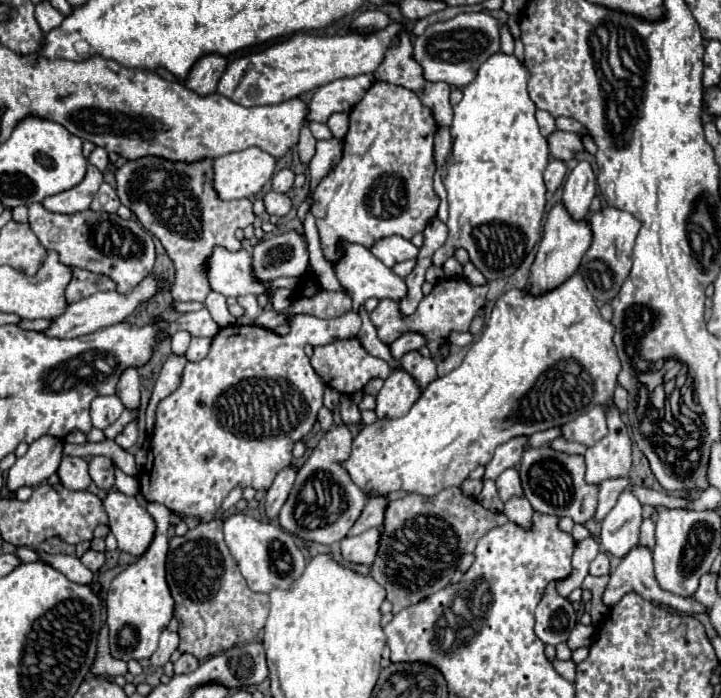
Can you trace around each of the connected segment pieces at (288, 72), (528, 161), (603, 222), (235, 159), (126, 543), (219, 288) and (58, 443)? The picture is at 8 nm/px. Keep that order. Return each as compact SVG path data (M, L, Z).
M390 23L384 31L374 31L370 35L332 35L318 37L296 33L288 39L272 43L270 47L234 59L224 75L218 81L218 93L232 99L238 105L254 107L254 105L276 105L288 99L294 99L306 91L318 89L340 77L354 77L360 73L374 73L382 63L382 57L390 43L396 41L396 33L400 31L398 23Z
M502 51L490 55L480 67L478 67L478 73L476 73L476 79L472 83L468 83L466 87L462 87L462 101L454 107L454 121L450 125L450 135L452 135L452 155L448 157L448 163L444 167L444 175L442 175L442 183L448 191L448 205L450 205L450 219L448 219L448 229L450 229L450 235L446 239L446 243L434 253L432 261L436 267L442 267L442 263L446 261L446 257L452 257L454 249L456 247L464 247L468 253L470 253L470 261L484 273L484 277L488 281L492 279L500 279L500 277L508 277L512 275L520 263L524 261L524 257L532 251L532 247L540 241L540 233L542 233L542 217L544 217L544 207L546 207L546 187L544 187L544 181L542 181L542 173L550 161L550 151L548 151L548 141L546 137L540 135L540 129L538 129L538 123L536 123L536 105L534 101L530 99L528 95L528 79L530 79L530 71L528 67L516 57L516 55L506 55Z
M606 205L600 211L590 213L588 225L592 229L592 245L584 253L582 263L578 267L578 273L584 277L588 291L598 301L610 303L618 295L622 283L626 281L626 277L630 273L630 267L632 267L632 259L630 259L632 257L632 247L634 247L634 241L636 241L636 235L638 235L642 223L636 217L632 217L630 213Z
M248 147L214 159L214 189L224 201L256 195L274 175L276 157Z
M116 489L108 491L102 503L108 513L108 527L118 541L118 549L138 557L138 553L150 545L150 537L154 537L154 519L134 497Z
M214 247L212 255L206 259L206 265L204 265L210 289L226 297L264 293L266 285L260 281L254 281L250 261L252 257L244 247L240 251Z
M44 435L30 443L26 455L16 459L12 469L8 471L8 489L16 491L22 485L36 487L38 483L46 481L52 473L56 473L62 461L62 449L64 439L52 435Z

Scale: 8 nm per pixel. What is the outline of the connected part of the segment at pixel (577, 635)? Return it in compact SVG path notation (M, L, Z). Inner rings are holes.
M576 625L574 631L570 633L570 639L568 639L568 647L574 651L578 647L584 647L584 645L590 645L592 643L592 637L594 637L594 629L592 627L584 627L584 625Z

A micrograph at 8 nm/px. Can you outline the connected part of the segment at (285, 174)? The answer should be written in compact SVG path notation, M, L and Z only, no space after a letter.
M280 169L274 179L272 179L272 189L278 191L278 193L288 193L292 191L292 185L294 185L294 171L292 169Z

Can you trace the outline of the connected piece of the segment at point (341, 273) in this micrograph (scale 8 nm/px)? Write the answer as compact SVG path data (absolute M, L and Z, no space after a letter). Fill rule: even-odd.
M342 245L344 255L342 261L338 261L338 265L334 265L336 277L342 283L342 287L350 293L352 301L354 301L354 311L358 311L358 307L368 301L370 297L376 299L392 299L392 301L402 301L408 295L408 287L404 283L402 277L398 277L392 269L388 269L382 261L378 261L378 257L374 257L366 247L362 245Z

